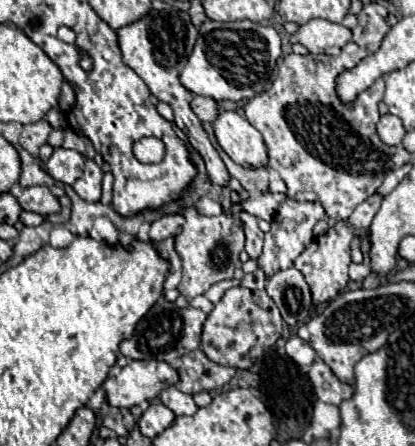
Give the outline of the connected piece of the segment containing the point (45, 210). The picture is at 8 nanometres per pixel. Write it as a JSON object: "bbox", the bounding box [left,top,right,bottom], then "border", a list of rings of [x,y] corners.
{"bbox":[17,186,59,216],"border":[[[29,186],[29,188],[23,188],[21,194],[17,196],[17,200],[19,200],[19,204],[21,204],[23,210],[37,212],[41,216],[59,212],[59,202],[49,192],[47,186]]]}

